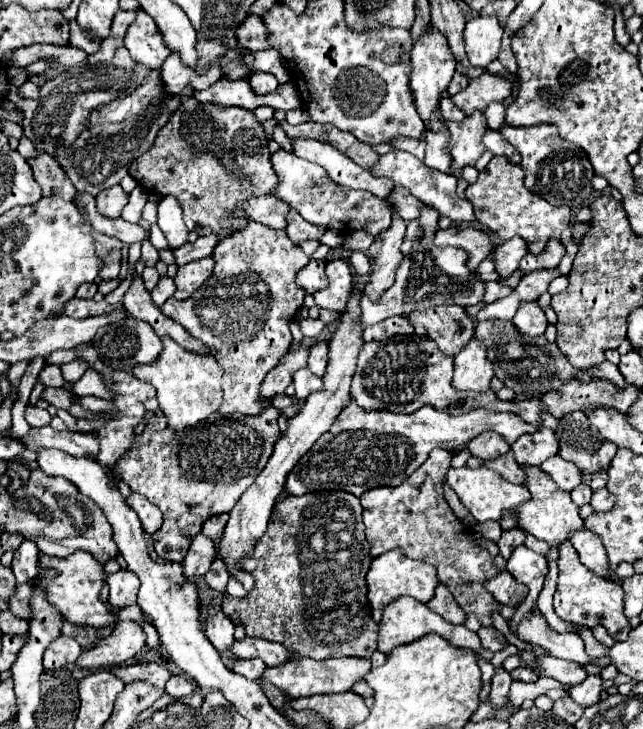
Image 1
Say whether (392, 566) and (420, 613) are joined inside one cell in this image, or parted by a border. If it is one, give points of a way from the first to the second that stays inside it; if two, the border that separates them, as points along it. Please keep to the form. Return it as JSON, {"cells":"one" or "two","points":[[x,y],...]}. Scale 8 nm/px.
{"cells":"two","points":[[379,623],[382,621],[384,608],[396,600],[396,598],[408,595],[427,604]]}

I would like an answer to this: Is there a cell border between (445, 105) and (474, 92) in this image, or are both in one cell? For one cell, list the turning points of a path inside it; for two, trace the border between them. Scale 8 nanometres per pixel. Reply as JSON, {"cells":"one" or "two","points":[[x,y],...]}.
{"cells":"two","points":[[452,97],[452,100],[456,103],[456,106],[459,106],[467,115]]}

